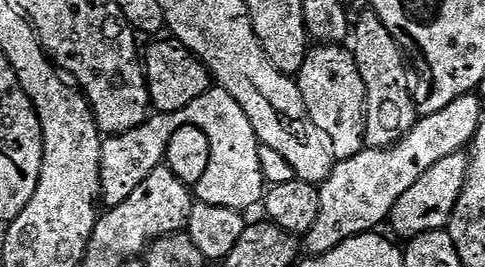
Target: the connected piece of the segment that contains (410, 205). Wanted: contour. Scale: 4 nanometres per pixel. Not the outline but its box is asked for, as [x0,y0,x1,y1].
[390,151,469,238]

